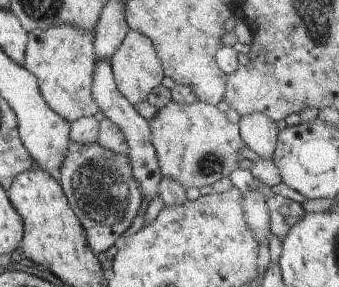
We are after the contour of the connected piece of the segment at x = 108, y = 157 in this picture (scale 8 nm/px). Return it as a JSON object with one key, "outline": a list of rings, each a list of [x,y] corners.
{"outline":[[[68,142],[58,178],[69,206],[86,230],[88,245],[99,255],[117,242],[133,223],[142,201],[142,190],[132,173],[127,154],[115,153],[97,143]]]}

